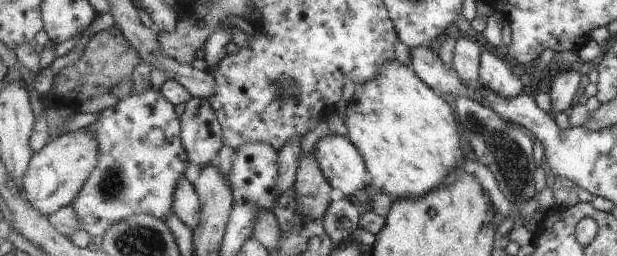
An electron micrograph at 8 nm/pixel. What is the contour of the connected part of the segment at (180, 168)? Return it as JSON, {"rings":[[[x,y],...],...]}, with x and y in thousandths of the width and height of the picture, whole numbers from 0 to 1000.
{"rings":[[[241,340],[227,371],[194,387],[183,418],[160,438],[159,469],[141,504],[152,516],[160,559],[160,641],[151,668],[126,777],[115,801],[125,832],[136,898],[147,922],[170,922],[191,867],[216,840],[248,840],[271,867],[282,840],[284,754],[306,648],[306,605],[297,563],[295,473],[261,352]]]}

